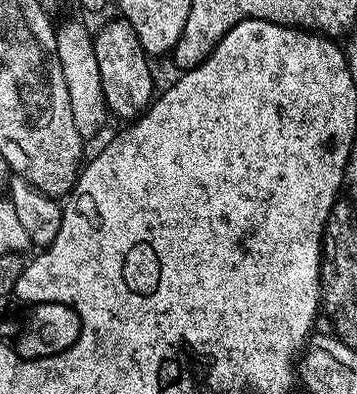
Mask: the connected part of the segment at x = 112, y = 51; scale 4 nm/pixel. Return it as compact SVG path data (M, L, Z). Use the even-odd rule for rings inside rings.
M117 19L110 21L99 32L96 32L91 44L93 53L96 54L98 72L101 74L101 88L104 90L106 104L112 105L113 115L115 112L120 118L124 116L134 118L151 103L155 92L148 84L152 83L154 78L151 68L148 67L149 57L140 46L135 30L126 19ZM114 84L130 84L130 100L118 100L114 104Z

